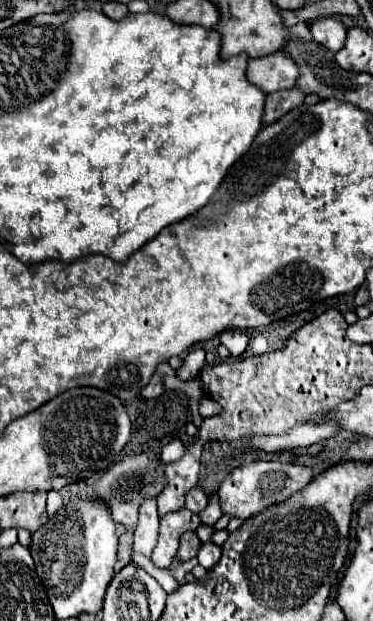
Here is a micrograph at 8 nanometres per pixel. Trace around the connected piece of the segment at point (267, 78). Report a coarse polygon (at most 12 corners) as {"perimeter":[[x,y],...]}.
{"perimeter":[[280,51],[250,59],[246,79],[264,93],[296,85],[298,67]]}

